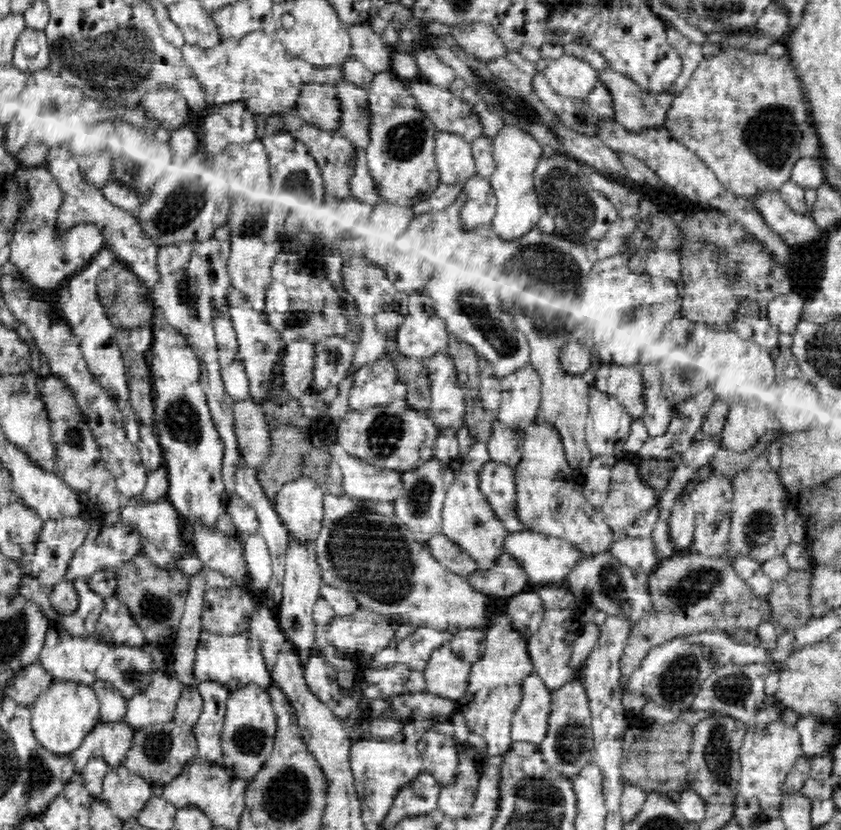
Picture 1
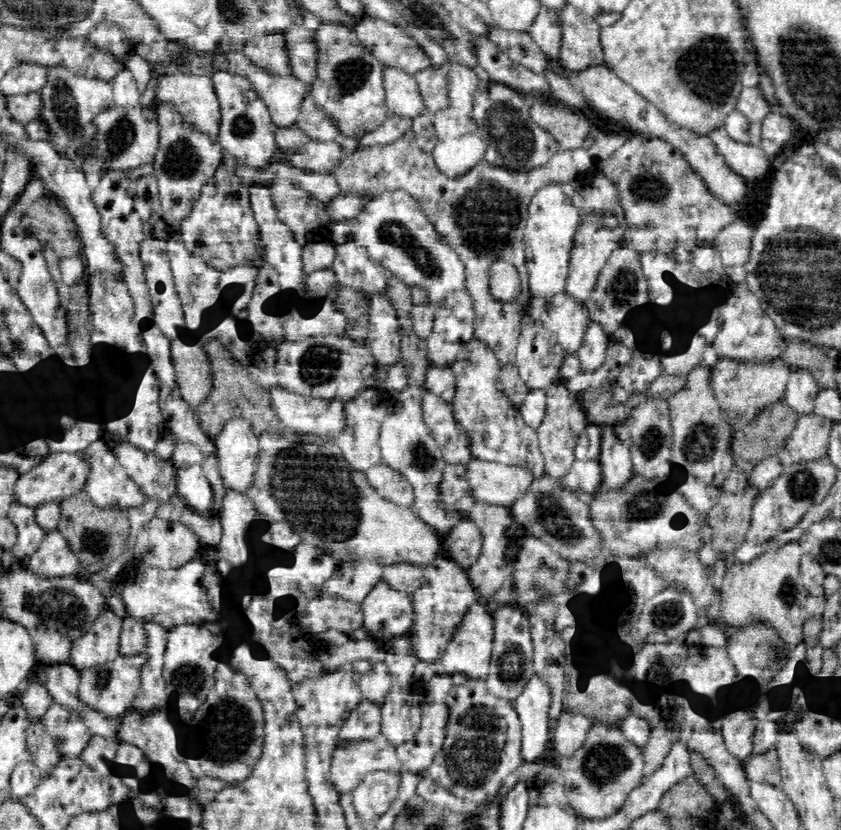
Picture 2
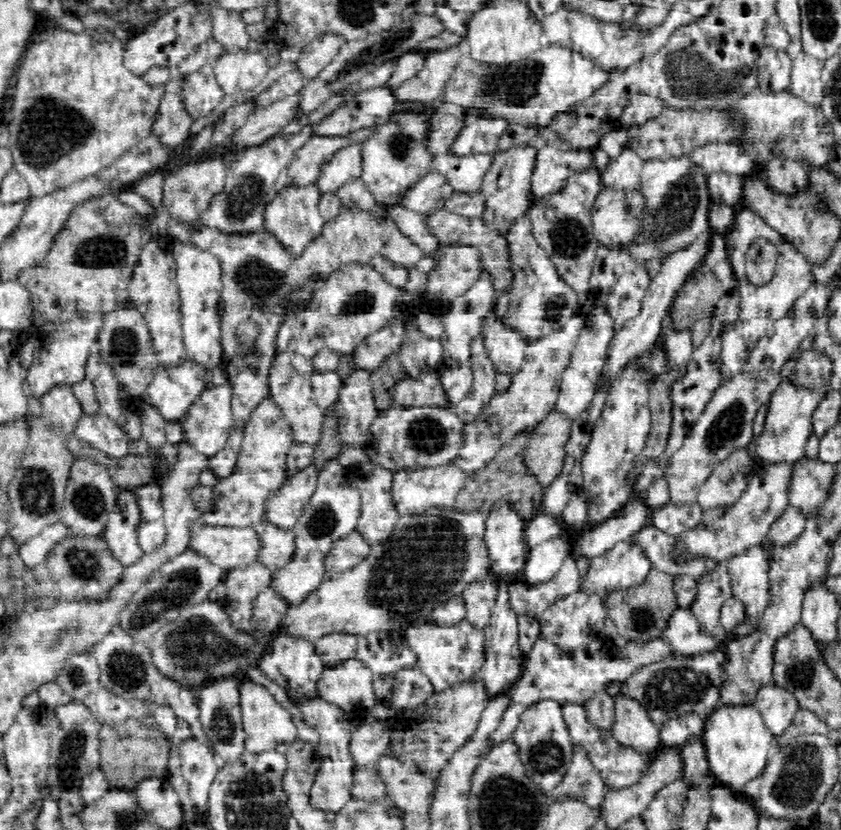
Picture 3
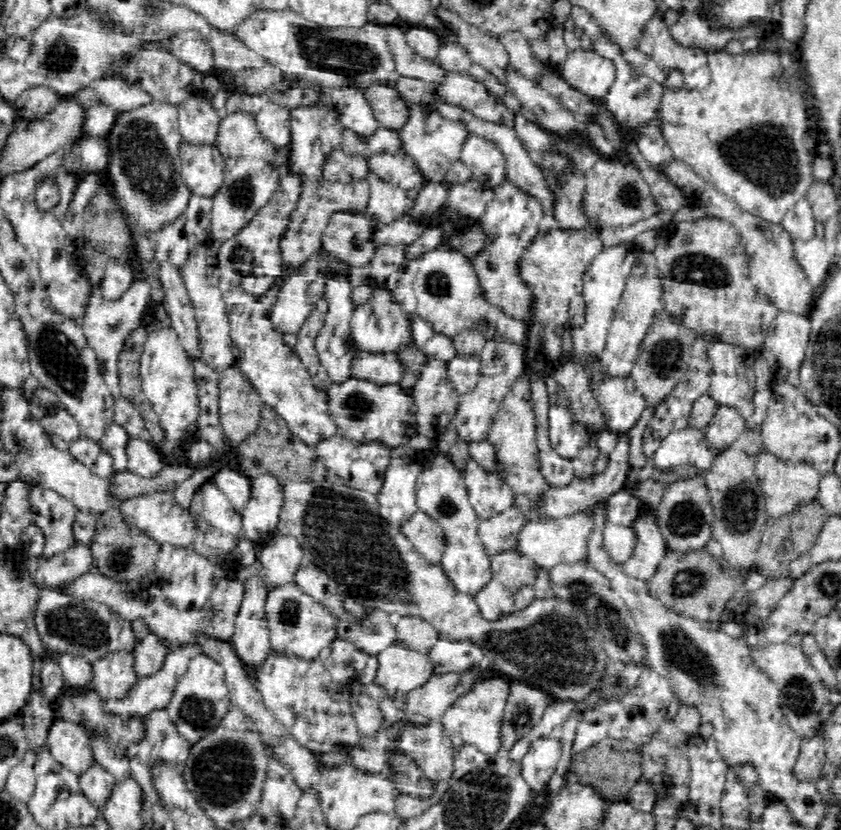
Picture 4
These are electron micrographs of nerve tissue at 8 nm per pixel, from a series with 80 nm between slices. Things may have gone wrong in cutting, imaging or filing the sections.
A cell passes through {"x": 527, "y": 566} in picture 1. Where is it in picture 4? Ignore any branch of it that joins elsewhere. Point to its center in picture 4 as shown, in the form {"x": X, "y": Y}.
{"x": 546, "y": 543}

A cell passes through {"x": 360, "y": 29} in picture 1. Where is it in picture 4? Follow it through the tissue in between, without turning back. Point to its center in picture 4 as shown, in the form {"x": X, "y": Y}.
{"x": 407, "y": 64}

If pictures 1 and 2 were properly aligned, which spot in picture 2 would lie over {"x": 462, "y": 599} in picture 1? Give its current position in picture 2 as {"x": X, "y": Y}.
{"x": 399, "y": 528}

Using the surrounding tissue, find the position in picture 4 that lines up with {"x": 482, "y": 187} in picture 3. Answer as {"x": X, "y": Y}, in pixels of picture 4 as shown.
{"x": 335, "y": 154}

